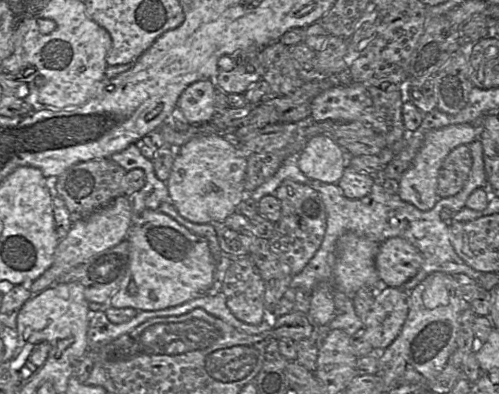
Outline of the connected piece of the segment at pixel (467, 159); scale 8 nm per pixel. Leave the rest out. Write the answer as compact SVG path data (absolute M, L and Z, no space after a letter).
M460 145L451 151L442 163L438 175L438 198L458 194L468 181L472 156L468 145Z

